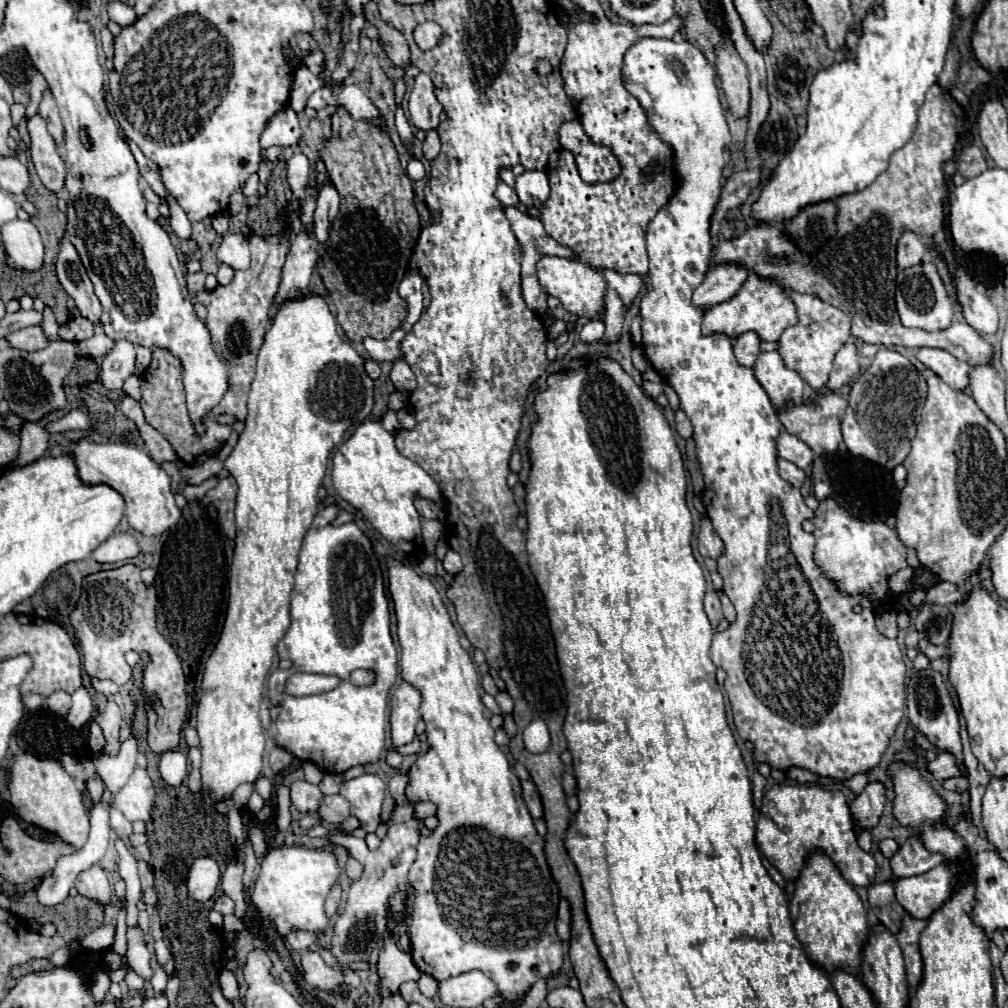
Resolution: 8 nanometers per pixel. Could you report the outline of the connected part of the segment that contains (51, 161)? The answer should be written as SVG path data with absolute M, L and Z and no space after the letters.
M41 116L29 118L29 136L31 136L31 162L43 182L43 186L51 192L63 190L65 184L65 164L53 144L53 138L47 132L45 120Z

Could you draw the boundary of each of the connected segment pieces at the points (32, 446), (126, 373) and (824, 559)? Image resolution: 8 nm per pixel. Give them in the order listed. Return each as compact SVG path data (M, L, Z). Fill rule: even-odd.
M25 422L21 426L21 446L19 446L17 460L7 464L5 470L13 470L17 466L27 466L27 464L39 460L43 456L43 452L47 450L47 438L49 438L49 434L43 430L41 424Z
M117 340L113 350L101 364L101 382L105 388L121 388L135 370L135 346L127 340Z
M823 500L819 504L813 524L813 536L817 540L817 564L825 568L825 574L833 576L833 580L837 580L845 592L865 592L865 588L873 588L873 600L881 604L889 590L887 578L897 570L907 568L907 548L901 544L901 540L897 540L897 532L883 522L859 522L855 516L849 516L849 512L845 512L835 500Z

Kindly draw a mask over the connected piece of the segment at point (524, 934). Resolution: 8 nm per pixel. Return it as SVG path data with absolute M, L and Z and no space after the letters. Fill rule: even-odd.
M387 558L387 568L389 568L389 594L395 606L395 618L397 618L397 638L399 638L399 646L401 646L401 676L403 680L409 680L409 684L413 684L421 696L423 696L423 704L421 704L421 714L423 720L427 724L427 742L429 742L429 750L421 756L417 756L417 760L413 762L413 766L409 768L407 776L409 776L409 784L405 788L405 794L409 798L409 802L417 802L417 800L429 800L437 806L437 828L429 834L429 836L421 836L419 844L417 844L417 858L409 870L409 882L415 888L415 902L413 902L413 912L409 918L409 938L411 938L411 956L413 962L417 964L417 968L423 974L433 976L435 980L447 980L451 976L459 976L471 970L481 970L483 974L487 974L495 984L501 996L505 996L507 1000L515 1000L521 994L525 994L539 978L547 978L549 974L557 972L563 966L563 944L557 936L555 930L555 922L557 922L557 904L559 904L559 888L549 872L547 860L545 860L545 850L543 850L543 838L537 834L533 818L521 798L521 786L513 774L513 768L507 760L507 756L501 752L501 748L493 742L493 728L489 726L489 720L483 716L483 702L479 696L479 676L475 672L473 660L467 654L467 650L463 650L463 646L459 644L459 634L457 628L453 626L447 608L441 600L441 594L437 592L437 588L425 578L419 576L413 568L397 562L395 558Z

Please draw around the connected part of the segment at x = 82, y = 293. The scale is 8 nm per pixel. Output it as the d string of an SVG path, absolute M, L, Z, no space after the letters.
M65 236L61 240L61 250L57 256L57 278L61 282L61 286L65 288L65 292L75 300L79 312L89 318L95 326L99 324L101 318L101 302L93 292L93 284L77 256L75 246L69 242L69 238Z

